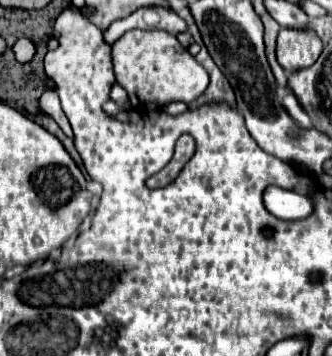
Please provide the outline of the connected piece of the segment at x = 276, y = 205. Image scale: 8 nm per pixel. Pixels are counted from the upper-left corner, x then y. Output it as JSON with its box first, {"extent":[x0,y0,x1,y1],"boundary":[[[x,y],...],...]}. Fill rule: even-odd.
{"extent":[263,186,315,220],"boundary":[[[269,186],[263,194],[263,202],[265,208],[281,218],[281,220],[299,220],[299,218],[307,218],[313,214],[315,204],[309,196],[293,192],[293,190],[285,190],[285,188],[277,188],[277,186]]]}

